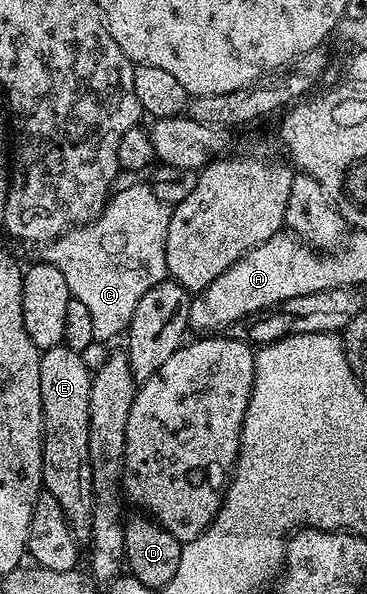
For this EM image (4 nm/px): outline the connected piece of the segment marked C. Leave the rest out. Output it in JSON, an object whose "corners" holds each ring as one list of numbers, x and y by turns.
{"corners":[[150,184,127,185,120,193,115,191,110,194,98,217,68,229,54,241,48,241,42,246,42,260,57,267,57,271,65,275,72,298,78,304,80,301,84,311,91,316,91,333,97,340,109,341,117,333,126,334,133,313,137,311,137,303,141,303,141,295,162,284,168,276,167,236,170,218,171,209,161,199,157,199]]}

